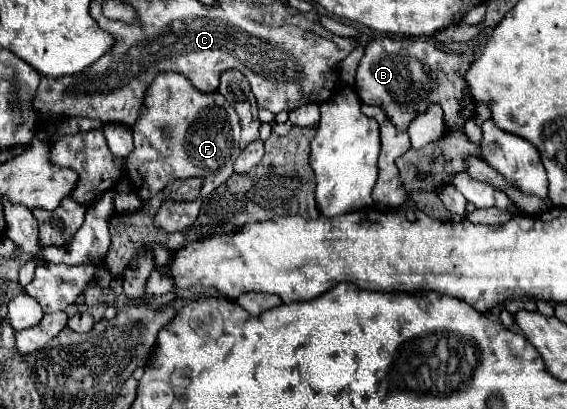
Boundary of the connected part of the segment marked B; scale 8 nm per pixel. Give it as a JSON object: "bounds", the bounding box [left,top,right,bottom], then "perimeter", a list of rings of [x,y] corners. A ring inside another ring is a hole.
{"bounds":[357,38,475,132],"perimeter":[[[375,38],[367,44],[365,54],[359,62],[357,68],[357,94],[365,104],[375,104],[383,108],[387,118],[397,126],[397,130],[407,130],[411,120],[417,114],[423,114],[431,104],[439,104],[443,110],[443,122],[447,132],[463,132],[465,122],[473,118],[475,114],[475,102],[469,92],[465,72],[473,64],[475,56],[473,54],[447,54],[439,50],[435,44],[425,42],[425,40],[391,40],[391,38]]]}

